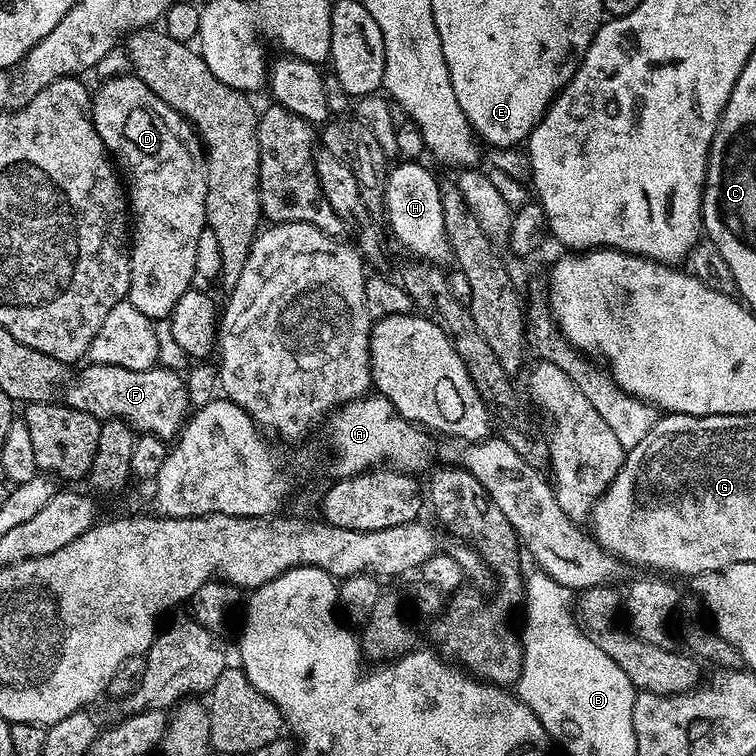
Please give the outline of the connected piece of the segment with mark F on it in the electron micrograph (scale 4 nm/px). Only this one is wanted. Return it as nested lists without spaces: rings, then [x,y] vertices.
[[[89,363],[87,367],[77,376],[75,373],[63,389],[63,403],[82,410],[101,422],[124,420],[140,434],[157,436],[169,442],[179,437],[190,415],[185,377],[179,371],[163,366],[126,370],[122,366]]]

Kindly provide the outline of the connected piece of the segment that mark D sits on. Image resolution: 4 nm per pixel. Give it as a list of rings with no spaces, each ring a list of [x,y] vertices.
[[[135,74],[116,76],[103,81],[99,86],[101,88],[97,92],[95,89],[92,96],[90,115],[105,148],[122,169],[122,176],[126,181],[126,196],[130,201],[130,220],[134,225],[130,236],[132,281],[128,287],[127,300],[135,308],[142,310],[142,314],[157,322],[171,317],[174,306],[178,306],[178,298],[182,298],[182,294],[192,288],[198,238],[206,227],[205,149],[191,121],[173,110],[162,98],[158,98]]]

